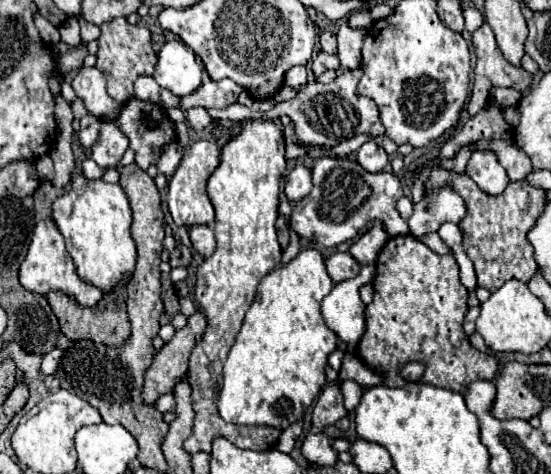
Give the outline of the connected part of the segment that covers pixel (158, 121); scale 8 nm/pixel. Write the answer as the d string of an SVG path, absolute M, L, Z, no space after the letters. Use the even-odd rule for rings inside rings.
M132 98L132 100L128 100L128 102L124 104L124 108L122 108L122 112L118 114L116 120L120 122L124 134L128 136L130 148L136 150L136 164L138 164L142 170L146 170L150 164L156 164L158 154L160 154L160 150L164 148L164 144L176 140L170 118L168 118L168 116L162 112L162 108L156 106L156 104L150 104L150 102Z

